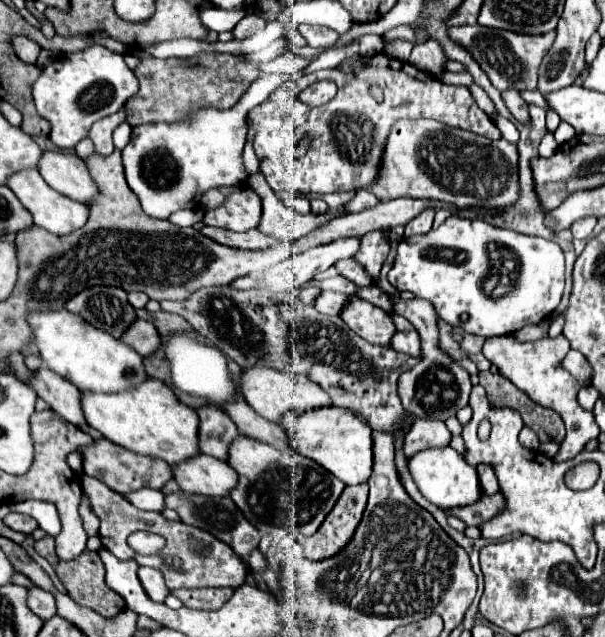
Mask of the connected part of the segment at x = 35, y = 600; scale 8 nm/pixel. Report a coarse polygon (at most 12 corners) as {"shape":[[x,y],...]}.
{"shape":[[29,589],[27,605],[43,621],[55,615],[53,593]]}

